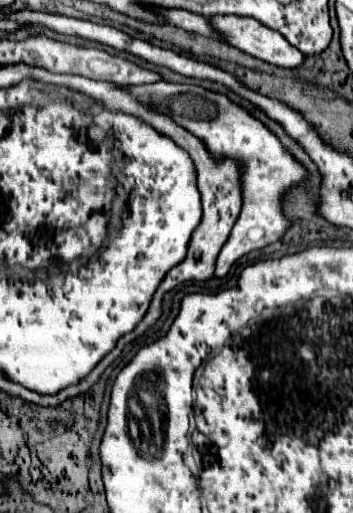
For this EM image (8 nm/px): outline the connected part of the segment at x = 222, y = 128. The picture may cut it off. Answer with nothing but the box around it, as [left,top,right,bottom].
[123,81,307,277]

